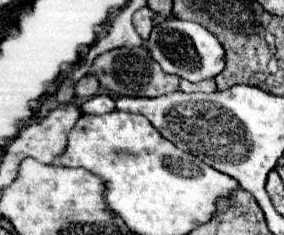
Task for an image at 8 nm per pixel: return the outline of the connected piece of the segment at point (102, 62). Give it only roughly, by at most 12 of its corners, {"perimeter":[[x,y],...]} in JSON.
{"perimeter":[[115,48],[91,74],[115,96],[155,98],[179,90],[151,54]]}

